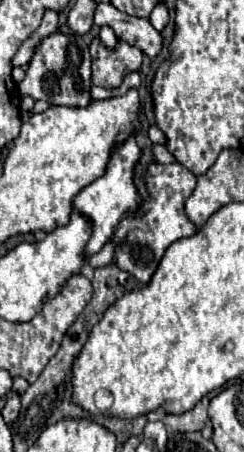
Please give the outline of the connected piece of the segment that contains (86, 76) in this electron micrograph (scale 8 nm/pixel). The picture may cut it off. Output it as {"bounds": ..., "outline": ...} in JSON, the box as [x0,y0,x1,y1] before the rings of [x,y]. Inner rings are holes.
{"bounds":[18,32,92,108],"outline":[[[54,32],[34,52],[26,78],[18,84],[22,96],[44,100],[50,106],[88,108],[92,100],[92,60],[90,48],[82,36]]]}

